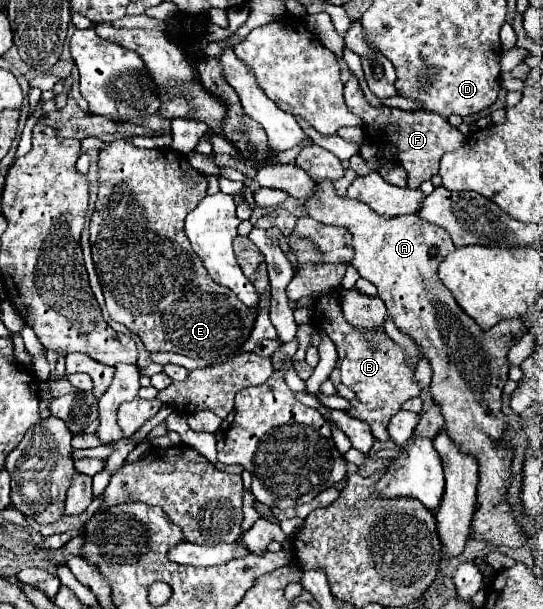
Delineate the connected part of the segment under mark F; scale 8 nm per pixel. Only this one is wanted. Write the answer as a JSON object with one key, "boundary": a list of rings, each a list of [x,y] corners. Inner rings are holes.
{"boundary":[[[350,75],[350,81],[344,87],[344,97],[346,97],[346,105],[348,109],[362,117],[362,125],[366,131],[366,137],[372,145],[378,147],[394,147],[396,151],[396,163],[400,167],[406,169],[408,173],[408,187],[410,189],[418,189],[422,181],[428,181],[432,175],[438,173],[438,165],[440,165],[440,157],[448,151],[458,149],[460,145],[464,145],[464,135],[454,129],[444,117],[436,115],[436,113],[424,113],[422,109],[418,111],[402,111],[402,109],[390,109],[390,107],[374,107],[366,101],[358,79],[354,75]]]}

